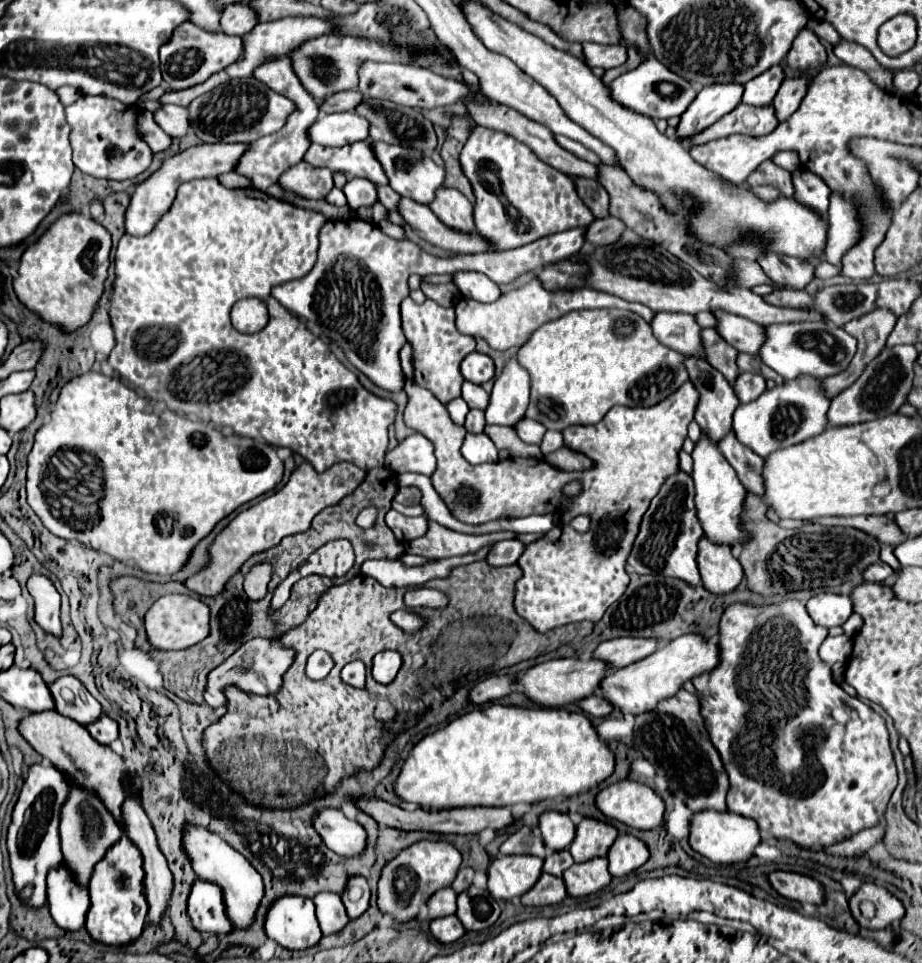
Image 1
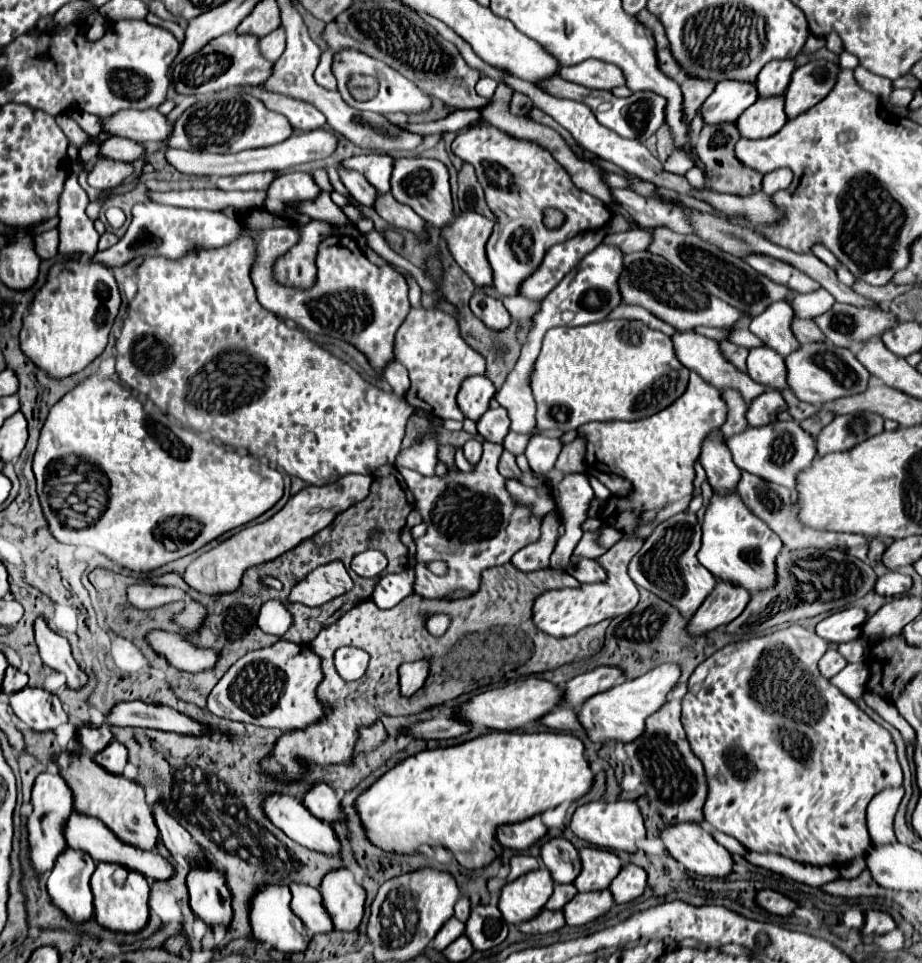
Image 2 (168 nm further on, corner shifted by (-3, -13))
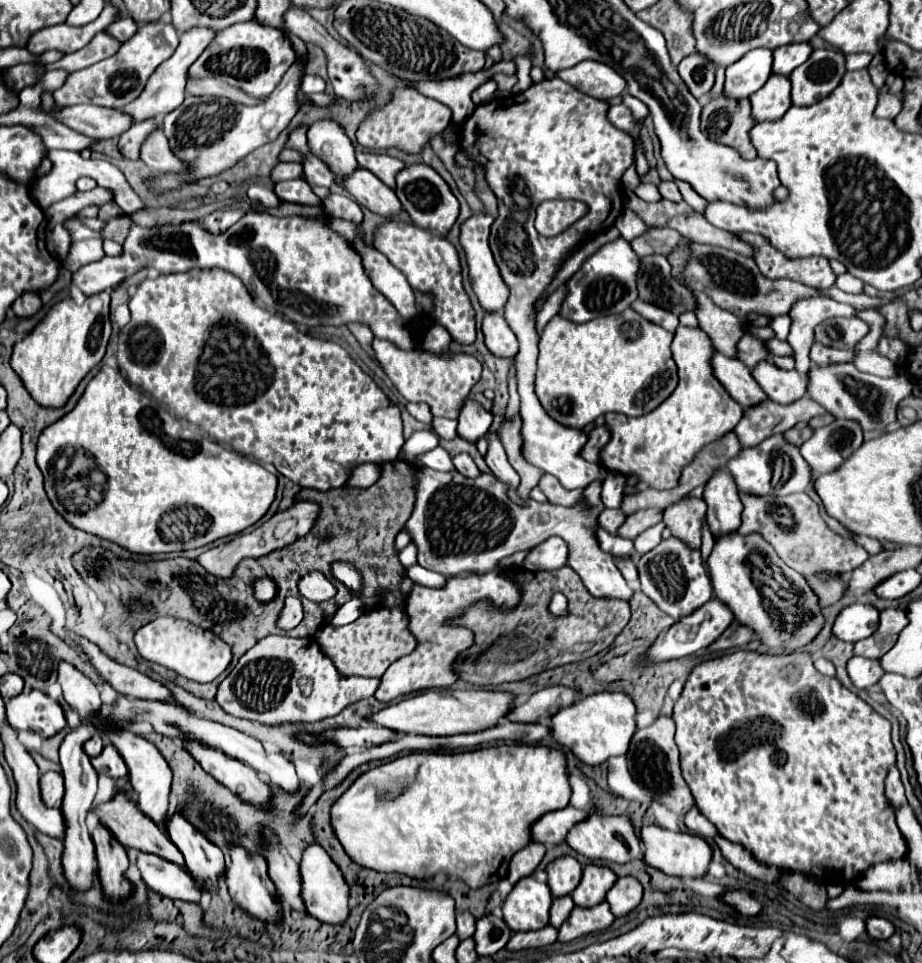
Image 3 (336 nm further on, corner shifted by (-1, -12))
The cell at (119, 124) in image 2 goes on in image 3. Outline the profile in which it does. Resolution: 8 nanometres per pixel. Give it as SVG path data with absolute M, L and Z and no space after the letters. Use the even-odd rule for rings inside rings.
M54 102L54 108L44 112L50 112L56 122L96 140L118 138L132 126L130 116L104 106L88 106L88 104L60 106Z

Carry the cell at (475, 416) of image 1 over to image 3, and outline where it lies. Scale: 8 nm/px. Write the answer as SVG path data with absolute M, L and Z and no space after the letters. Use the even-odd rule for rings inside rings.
M458 454L454 456L454 466L456 470L462 474L462 476L468 476L468 478L476 478L480 474L478 466L474 464L474 460L468 456L468 454Z

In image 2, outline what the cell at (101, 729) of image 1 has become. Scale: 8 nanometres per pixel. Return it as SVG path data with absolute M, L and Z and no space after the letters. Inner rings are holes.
M112 739L112 743L106 745L106 749L102 753L96 753L94 759L98 761L98 765L108 769L110 773L122 773L124 765L126 765L126 747L122 743L118 743L116 739Z

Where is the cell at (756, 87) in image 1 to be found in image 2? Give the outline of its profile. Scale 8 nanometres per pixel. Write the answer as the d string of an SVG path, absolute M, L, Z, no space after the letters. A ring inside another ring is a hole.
M790 59L772 61L770 65L766 65L756 81L758 97L768 99L768 97L784 95L784 91L790 85L792 73L794 73L794 61L790 61Z

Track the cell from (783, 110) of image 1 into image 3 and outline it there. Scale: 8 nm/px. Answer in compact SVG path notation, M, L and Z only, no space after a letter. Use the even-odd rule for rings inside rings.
M814 50L812 56L790 74L792 104L810 106L828 96L846 72L846 56L838 50Z

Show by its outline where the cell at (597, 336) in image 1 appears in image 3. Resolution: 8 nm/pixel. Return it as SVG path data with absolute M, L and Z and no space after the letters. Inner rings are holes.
M634 310L622 314L602 316L592 322L576 324L554 316L540 336L540 356L536 372L536 394L544 410L560 424L570 428L584 428L606 412L620 412L626 416L644 416L658 408L676 388L678 374L672 360L672 334L658 324L644 320Z

